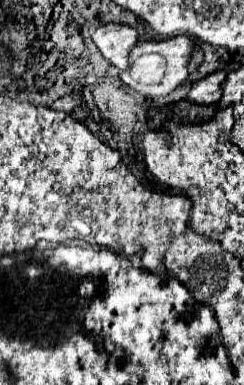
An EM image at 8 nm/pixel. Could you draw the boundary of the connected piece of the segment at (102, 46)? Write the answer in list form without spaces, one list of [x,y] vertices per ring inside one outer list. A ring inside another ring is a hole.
[[[106,23],[92,33],[92,41],[114,67],[124,71],[128,69],[128,53],[140,39],[136,27],[122,23]]]

